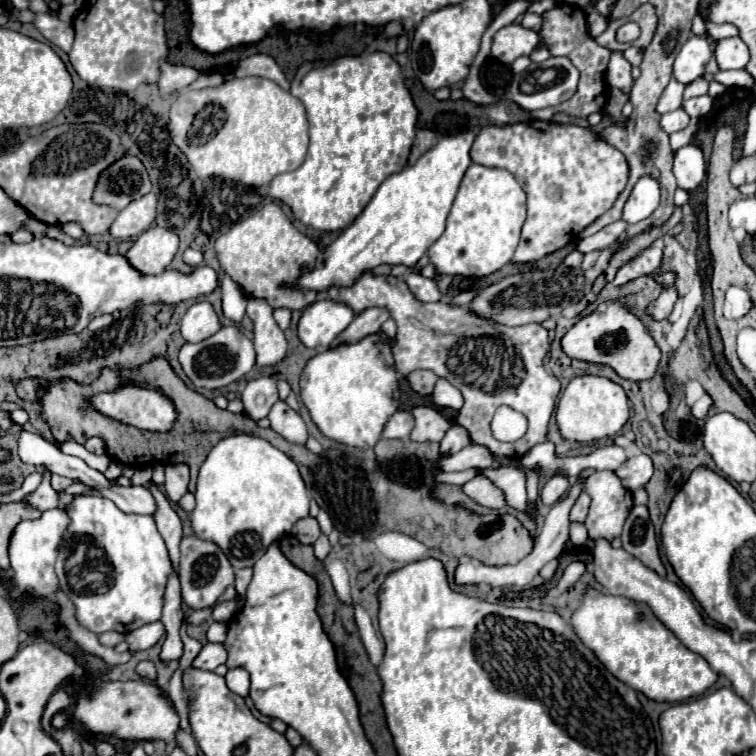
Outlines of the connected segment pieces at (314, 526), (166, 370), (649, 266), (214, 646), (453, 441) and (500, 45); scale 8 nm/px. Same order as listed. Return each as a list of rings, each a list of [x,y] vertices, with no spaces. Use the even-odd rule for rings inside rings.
[[[312,517],[300,519],[294,527],[292,527],[292,535],[302,543],[302,545],[314,545],[316,539],[320,537],[320,527],[318,521]]]
[[[156,359],[156,363],[148,363],[148,367],[140,367],[140,371],[108,371],[104,369],[100,379],[88,387],[80,387],[78,383],[72,381],[60,381],[54,383],[48,393],[40,399],[42,405],[42,417],[44,421],[48,421],[48,425],[52,427],[52,433],[58,441],[76,441],[76,443],[86,443],[88,437],[102,437],[106,441],[106,451],[108,455],[122,465],[128,467],[142,467],[146,463],[186,463],[190,467],[190,485],[188,491],[194,493],[196,491],[196,475],[200,469],[200,463],[204,463],[208,451],[224,437],[234,435],[234,433],[246,433],[246,435],[256,435],[256,423],[248,417],[248,415],[234,415],[230,411],[222,411],[218,409],[210,399],[202,397],[200,393],[188,389],[184,385],[182,379],[176,377],[176,373],[172,371],[172,367],[168,363],[164,363],[164,359]],[[126,383],[132,383],[136,387],[154,387],[158,389],[164,397],[168,397],[176,411],[178,417],[172,425],[170,431],[142,431],[134,425],[122,423],[118,419],[112,419],[104,413],[100,413],[98,409],[94,409],[90,405],[90,397],[98,395],[98,393],[112,393],[120,387],[124,387]]]
[[[650,245],[650,247],[646,247],[640,255],[636,255],[634,259],[630,259],[628,263],[624,263],[624,265],[618,269],[618,273],[616,273],[614,281],[612,281],[612,285],[618,287],[618,285],[628,283],[628,281],[632,281],[632,279],[636,279],[636,277],[640,277],[640,275],[654,273],[654,271],[658,269],[660,261],[662,261],[662,249]]]
[[[206,643],[202,645],[200,653],[192,661],[192,667],[196,669],[208,669],[214,671],[220,663],[226,663],[226,651],[222,643]]]
[[[452,425],[446,431],[444,439],[440,441],[440,453],[442,455],[452,455],[452,453],[458,453],[460,449],[464,449],[468,445],[470,445],[468,431],[464,431],[464,427],[460,427],[460,425]]]
[[[518,23],[502,27],[492,41],[492,57],[510,65],[522,55],[530,55],[540,41],[540,35],[532,29],[526,29]]]

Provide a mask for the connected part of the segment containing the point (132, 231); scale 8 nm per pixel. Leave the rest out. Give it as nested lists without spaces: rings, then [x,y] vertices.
[[[148,193],[136,201],[132,201],[126,209],[120,211],[118,219],[110,227],[110,235],[118,241],[124,239],[136,239],[140,233],[144,233],[154,217],[156,217],[156,195]]]

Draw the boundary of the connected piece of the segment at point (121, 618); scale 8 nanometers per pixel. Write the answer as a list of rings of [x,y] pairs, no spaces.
[[[80,495],[72,501],[72,505],[66,507],[66,511],[72,521],[68,525],[68,535],[64,537],[56,561],[56,573],[60,575],[62,593],[76,605],[76,617],[80,619],[80,623],[100,635],[114,629],[126,633],[142,625],[160,621],[166,583],[172,575],[172,563],[154,517],[124,513],[110,499],[100,495]]]

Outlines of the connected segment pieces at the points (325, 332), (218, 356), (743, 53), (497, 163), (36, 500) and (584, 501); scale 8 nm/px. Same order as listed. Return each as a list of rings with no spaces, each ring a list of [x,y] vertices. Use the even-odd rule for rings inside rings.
[[[322,299],[320,305],[308,305],[298,321],[298,337],[310,349],[326,349],[344,327],[354,319],[354,311],[346,303]]]
[[[222,327],[216,335],[198,341],[198,343],[184,343],[178,353],[180,365],[186,373],[186,377],[196,385],[204,389],[222,389],[238,379],[242,379],[252,367],[254,367],[254,345],[252,341],[236,327]]]
[[[728,37],[728,39],[718,39],[716,41],[716,63],[720,69],[744,69],[750,53],[748,47],[740,37]]]
[[[526,121],[514,125],[488,125],[475,129],[476,137],[470,149],[472,163],[498,167],[510,171],[522,189],[528,195],[528,219],[522,227],[520,245],[512,257],[516,263],[534,263],[548,253],[562,249],[566,243],[576,239],[594,219],[606,213],[628,181],[628,163],[624,155],[606,143],[596,131],[590,127],[578,127],[572,123],[552,123],[552,121]]]
[[[50,473],[44,475],[40,487],[42,487],[42,489],[36,489],[34,493],[30,493],[30,495],[24,497],[24,499],[28,501],[28,505],[32,505],[32,507],[36,507],[36,509],[40,509],[40,511],[46,511],[46,509],[56,507],[59,501],[59,493],[54,489],[48,489],[48,487],[50,487]]]
[[[582,493],[582,495],[576,499],[570,515],[584,515],[584,517],[574,517],[572,521],[584,521],[586,515],[588,515],[588,505],[590,505],[590,497],[588,497],[588,493]]]

